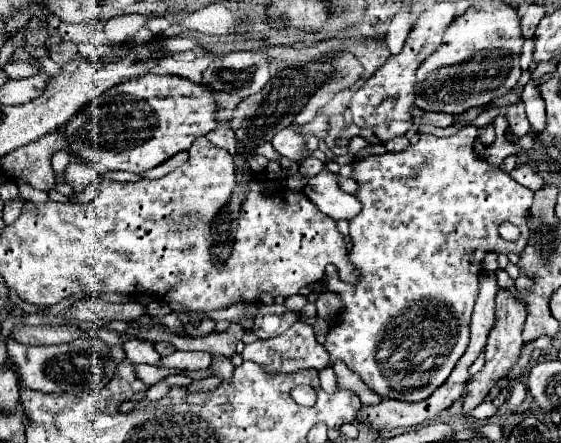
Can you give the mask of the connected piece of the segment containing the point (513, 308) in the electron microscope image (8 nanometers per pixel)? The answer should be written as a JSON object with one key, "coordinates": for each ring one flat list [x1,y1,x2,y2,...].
{"coordinates":[[506,290,498,292,498,312,496,312,496,324,494,324,494,332,490,332,488,338,488,352,486,354,486,364,484,368,472,376,472,380,466,386,466,398,462,400,462,416,472,416,472,410,488,396,488,392,496,386,496,382,504,376,508,376,508,372,516,366,518,358,520,358,520,350,524,346,522,342,522,328,524,328,524,320,526,320,526,308,514,300,514,296]]}

